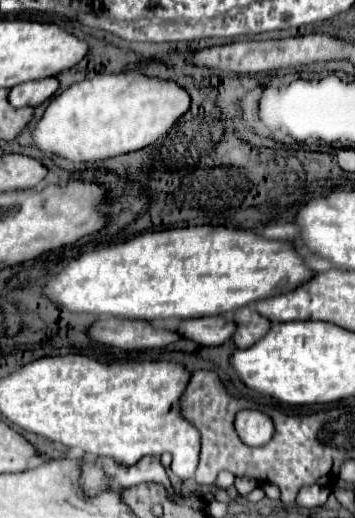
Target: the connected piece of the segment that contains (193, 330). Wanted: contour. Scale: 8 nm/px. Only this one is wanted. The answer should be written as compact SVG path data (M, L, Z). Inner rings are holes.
M206 316L184 320L178 332L202 346L218 346L232 338L232 318L230 316Z

